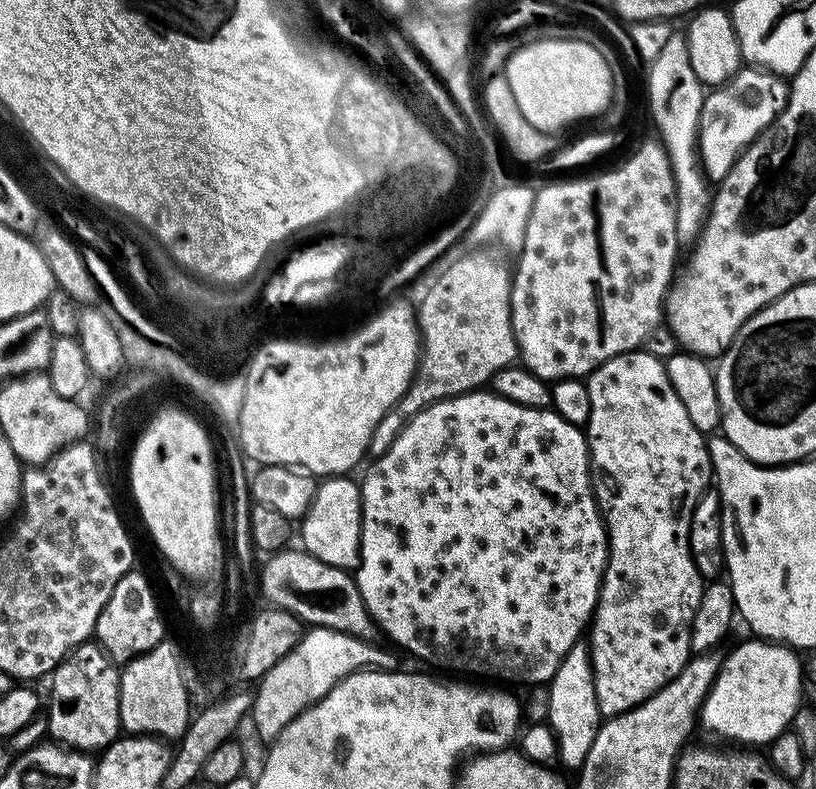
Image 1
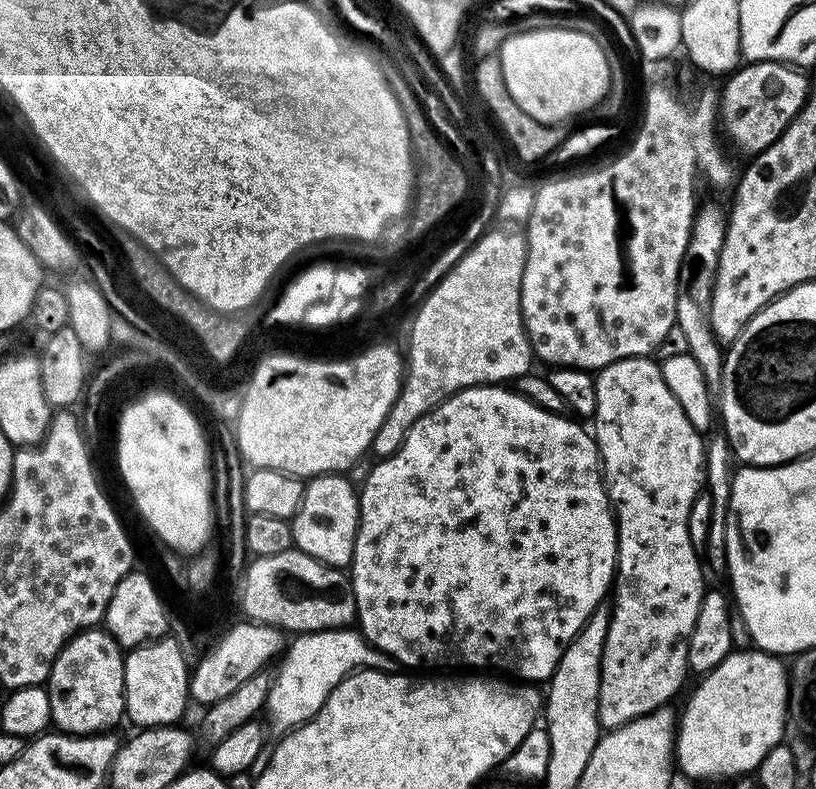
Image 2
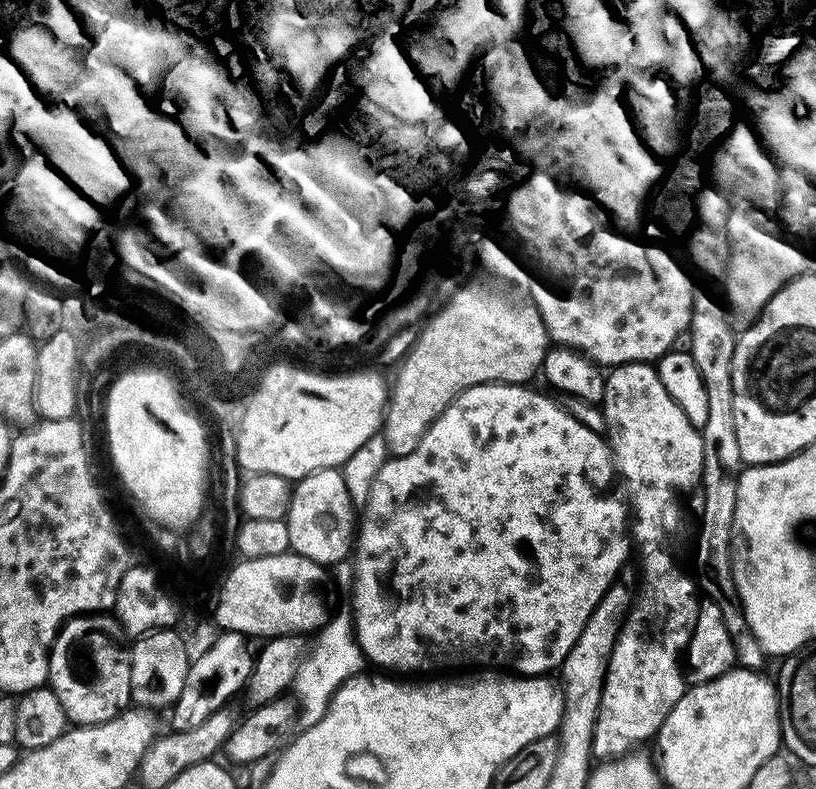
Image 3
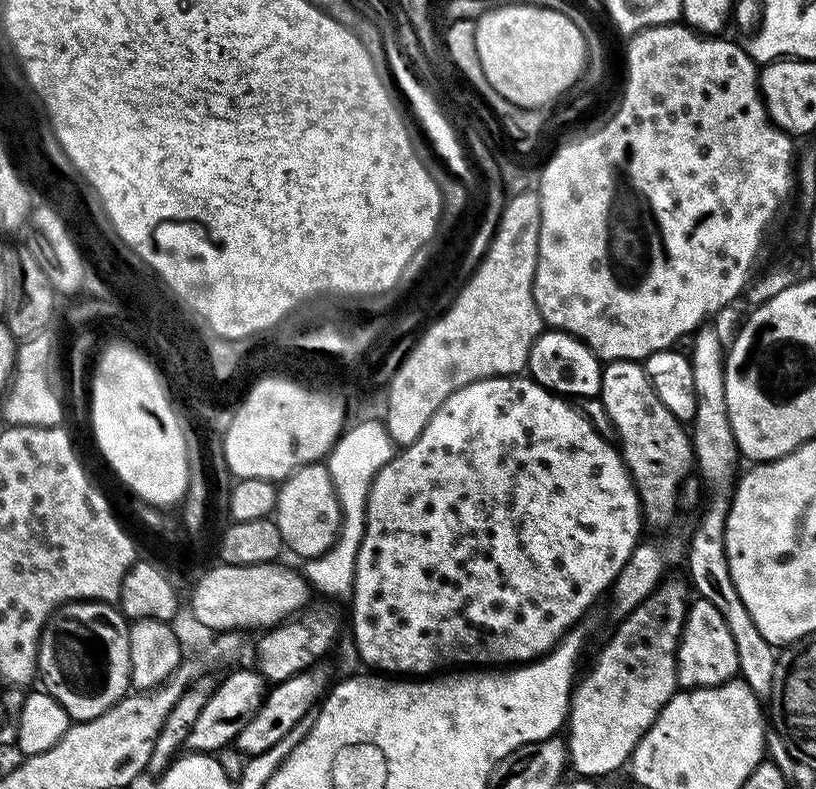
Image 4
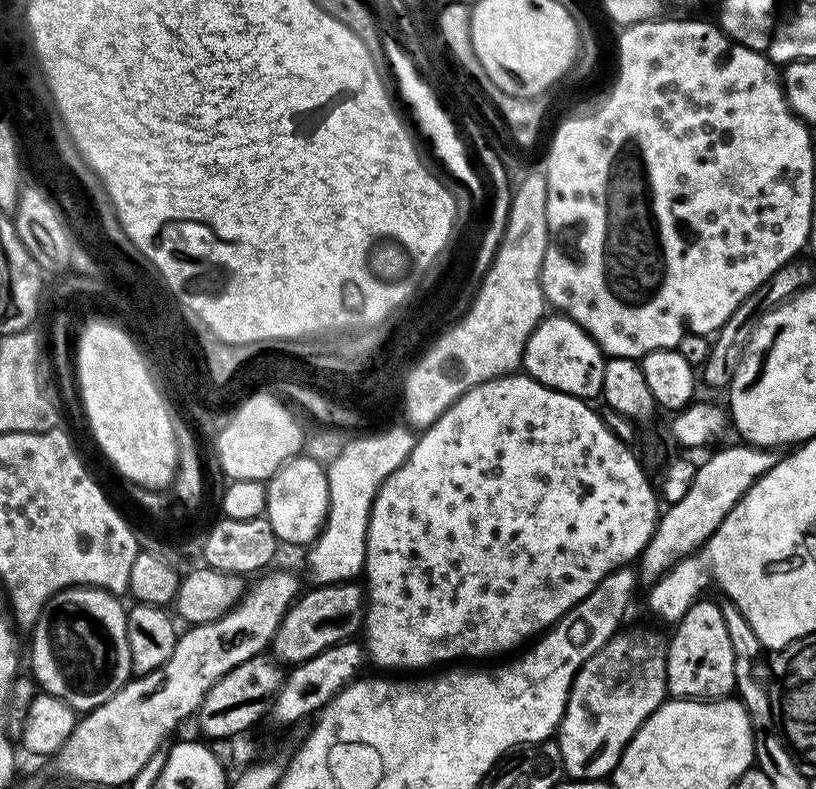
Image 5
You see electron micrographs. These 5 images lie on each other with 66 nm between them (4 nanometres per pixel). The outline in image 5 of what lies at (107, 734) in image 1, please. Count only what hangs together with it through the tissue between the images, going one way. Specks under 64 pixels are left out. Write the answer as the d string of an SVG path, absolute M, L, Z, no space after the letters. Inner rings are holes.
M64 588L42 610L36 624L30 629L32 636L32 669L31 675L37 685L47 695L65 700L77 713L87 714L93 708L102 706L122 686L128 683L133 675L130 658L130 642L128 641L128 614L121 597L111 596L101 588Z

